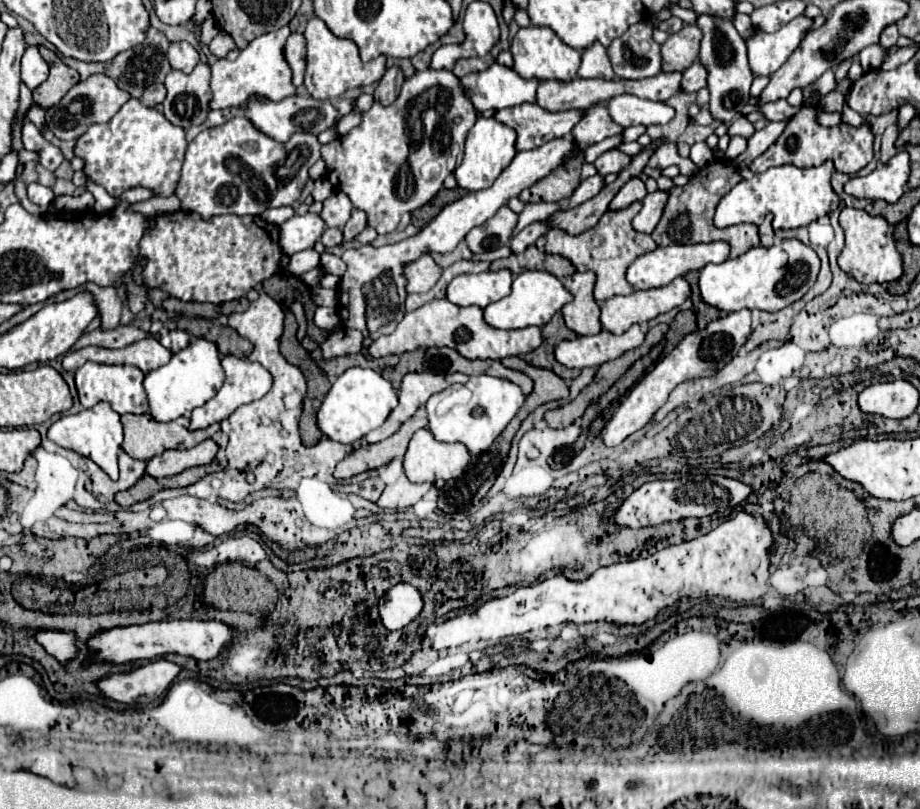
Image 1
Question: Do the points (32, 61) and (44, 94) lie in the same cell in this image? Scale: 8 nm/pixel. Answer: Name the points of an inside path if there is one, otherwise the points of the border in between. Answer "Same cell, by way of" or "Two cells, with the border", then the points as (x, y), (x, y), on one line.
Two cells, with the border (32, 90), (39, 87), (41, 83), (44, 83), (47, 80), (47, 77), (49, 76), (49, 66), (47, 65), (45, 59), (41, 57), (38, 47)

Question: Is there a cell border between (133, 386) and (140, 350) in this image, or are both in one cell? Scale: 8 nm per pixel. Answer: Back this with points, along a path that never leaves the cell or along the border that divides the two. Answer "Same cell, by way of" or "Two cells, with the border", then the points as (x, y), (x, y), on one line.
Two cells, with the border (74, 374), (79, 367), (88, 362), (105, 365), (134, 365), (145, 374)

